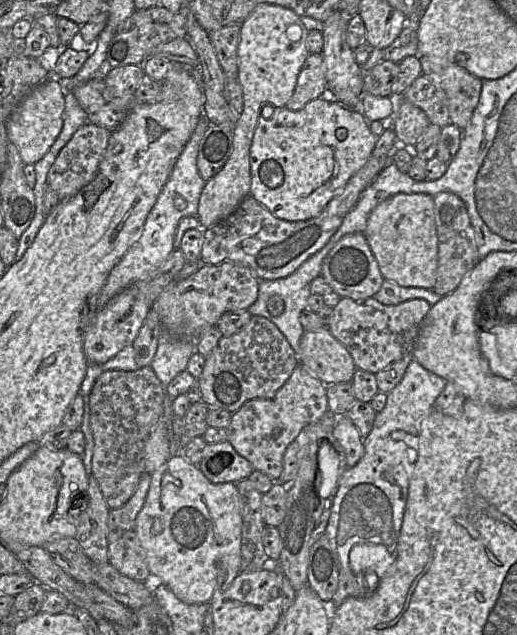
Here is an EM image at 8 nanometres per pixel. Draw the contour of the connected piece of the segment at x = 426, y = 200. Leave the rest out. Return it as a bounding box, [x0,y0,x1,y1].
[365,193,438,289]

